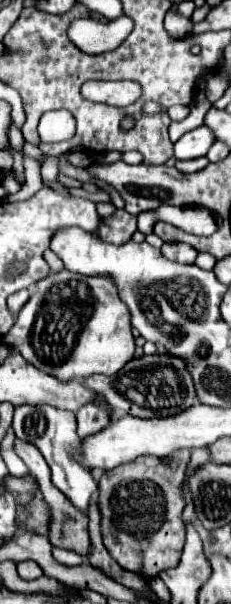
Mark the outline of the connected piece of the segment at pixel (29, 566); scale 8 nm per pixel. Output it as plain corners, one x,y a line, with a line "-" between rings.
31,560
17,563
17,571
19,576
27,581
37,579
43,575
39,565

